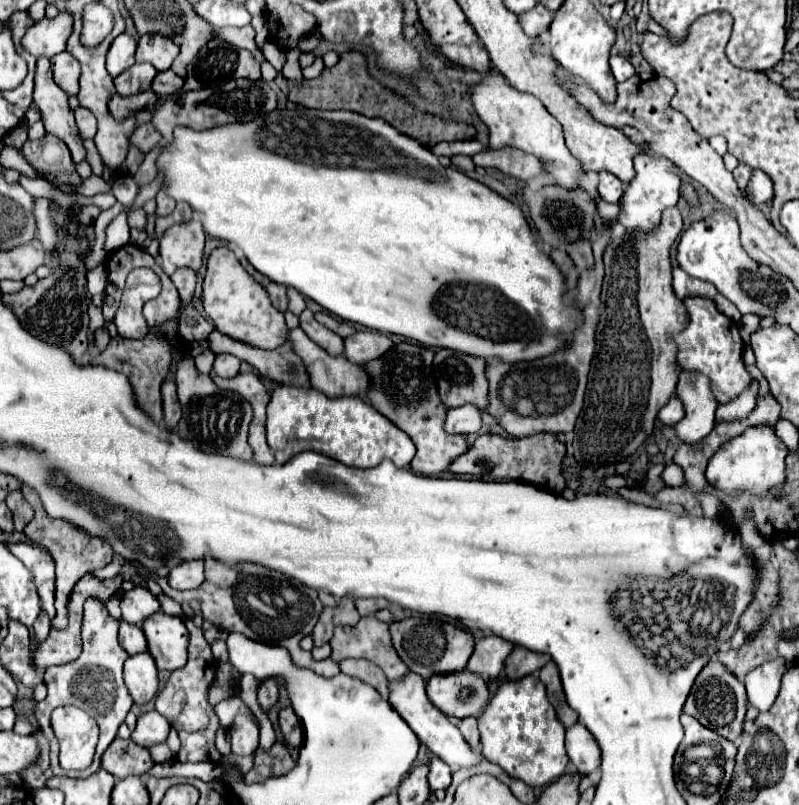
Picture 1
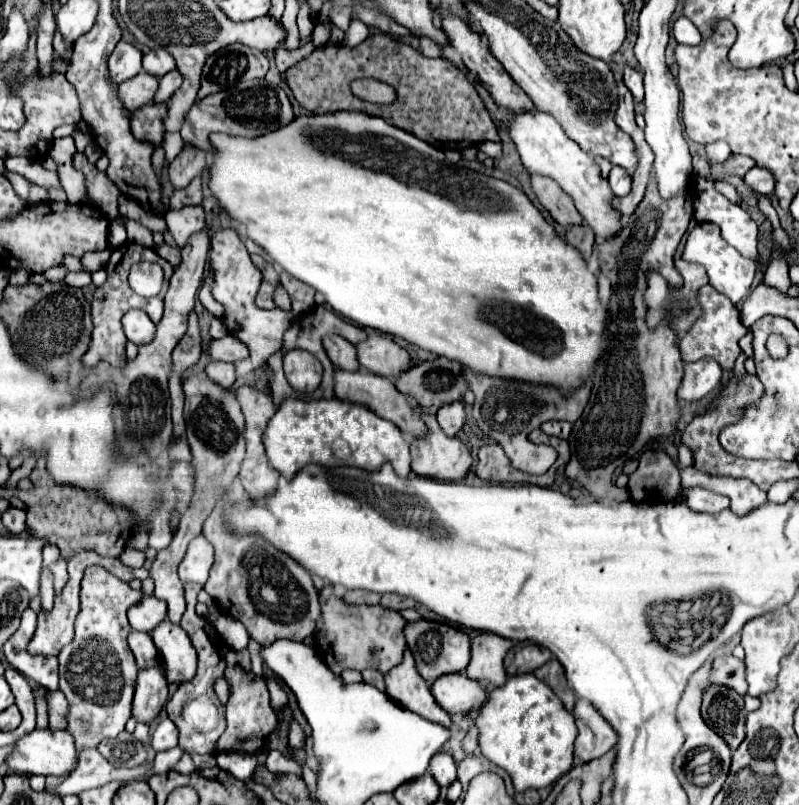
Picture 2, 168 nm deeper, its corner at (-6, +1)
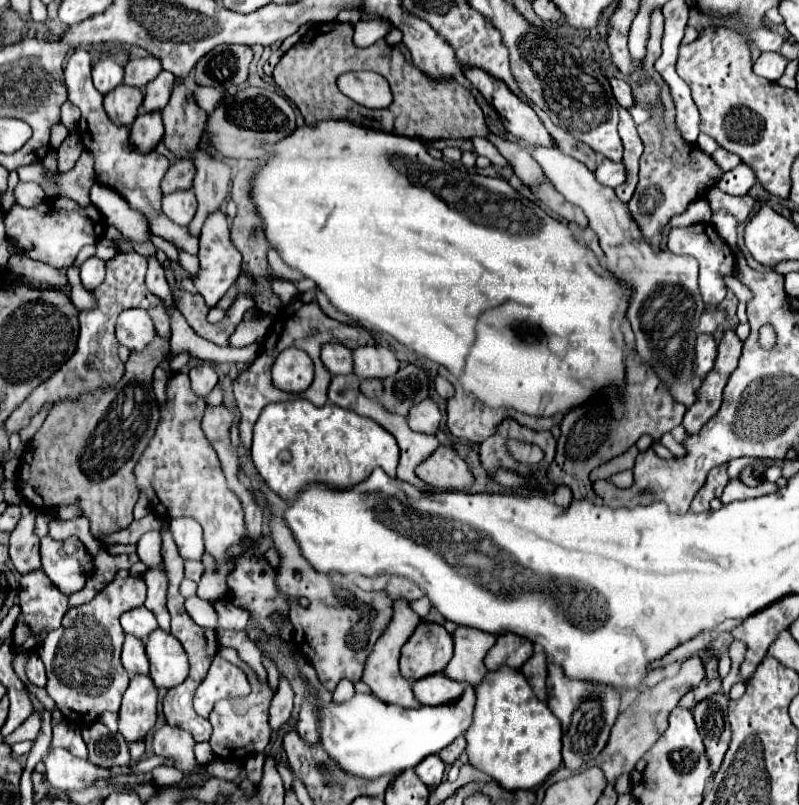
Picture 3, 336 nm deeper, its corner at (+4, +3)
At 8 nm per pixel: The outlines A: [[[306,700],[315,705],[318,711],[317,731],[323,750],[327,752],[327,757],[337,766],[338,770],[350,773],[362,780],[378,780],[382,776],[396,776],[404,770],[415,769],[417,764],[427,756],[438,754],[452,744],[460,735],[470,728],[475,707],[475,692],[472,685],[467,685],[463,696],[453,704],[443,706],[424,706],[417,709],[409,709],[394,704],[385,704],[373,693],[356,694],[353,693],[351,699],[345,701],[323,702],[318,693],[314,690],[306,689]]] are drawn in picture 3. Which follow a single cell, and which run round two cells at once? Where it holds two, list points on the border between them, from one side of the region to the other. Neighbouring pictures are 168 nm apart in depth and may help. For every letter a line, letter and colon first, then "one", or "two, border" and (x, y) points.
A: one

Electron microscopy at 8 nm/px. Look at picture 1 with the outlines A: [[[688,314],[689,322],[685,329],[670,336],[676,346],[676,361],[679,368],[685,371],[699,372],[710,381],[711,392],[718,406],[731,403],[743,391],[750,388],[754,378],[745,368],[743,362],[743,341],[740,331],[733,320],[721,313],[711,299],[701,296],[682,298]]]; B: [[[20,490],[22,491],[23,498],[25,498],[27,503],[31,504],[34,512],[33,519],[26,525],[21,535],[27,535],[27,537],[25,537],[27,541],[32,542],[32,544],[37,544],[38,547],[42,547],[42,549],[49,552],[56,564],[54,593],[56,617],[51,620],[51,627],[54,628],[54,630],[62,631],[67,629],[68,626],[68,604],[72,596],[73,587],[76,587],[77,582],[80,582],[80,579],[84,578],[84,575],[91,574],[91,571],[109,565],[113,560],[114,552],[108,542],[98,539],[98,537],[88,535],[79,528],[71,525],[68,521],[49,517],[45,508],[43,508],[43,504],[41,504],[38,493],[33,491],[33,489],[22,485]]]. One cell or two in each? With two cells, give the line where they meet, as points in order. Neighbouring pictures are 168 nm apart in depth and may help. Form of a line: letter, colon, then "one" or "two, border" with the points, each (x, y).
A: one
B: one

